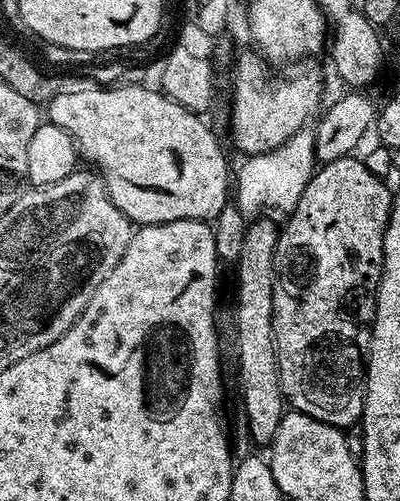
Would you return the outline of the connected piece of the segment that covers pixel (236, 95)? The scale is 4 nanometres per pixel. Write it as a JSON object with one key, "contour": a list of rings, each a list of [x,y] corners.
{"contour":[[[248,49],[238,59],[239,56],[233,63],[235,88],[231,91],[231,139],[244,156],[260,155],[277,149],[277,145],[289,141],[293,133],[308,126],[310,119],[307,118],[320,110],[323,75],[315,64],[318,62],[307,61],[292,70],[296,71],[292,73],[291,79],[277,79],[271,75],[272,68],[263,56],[254,50]]]}

